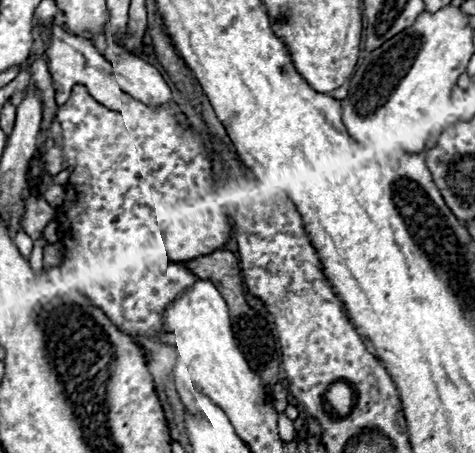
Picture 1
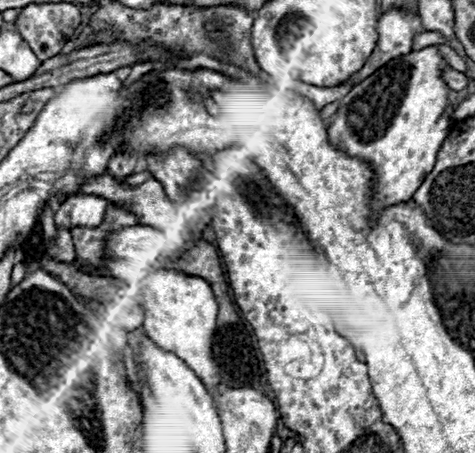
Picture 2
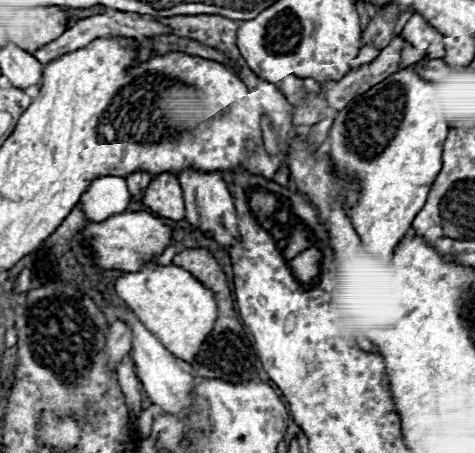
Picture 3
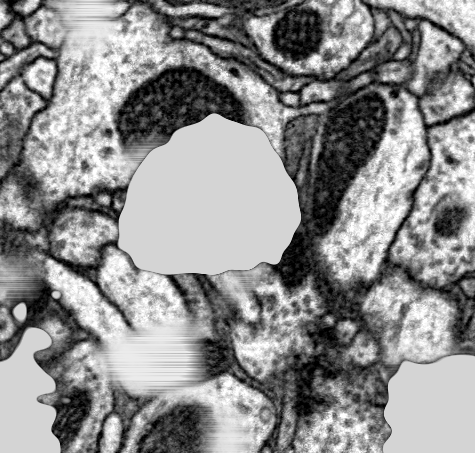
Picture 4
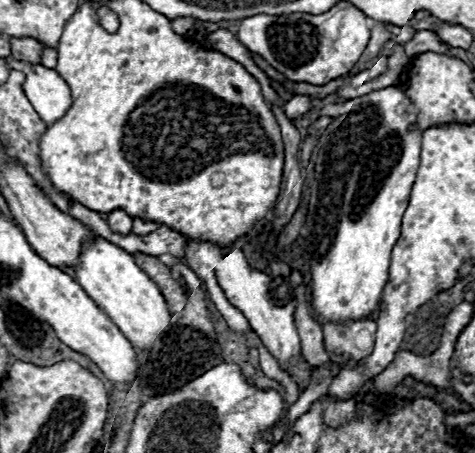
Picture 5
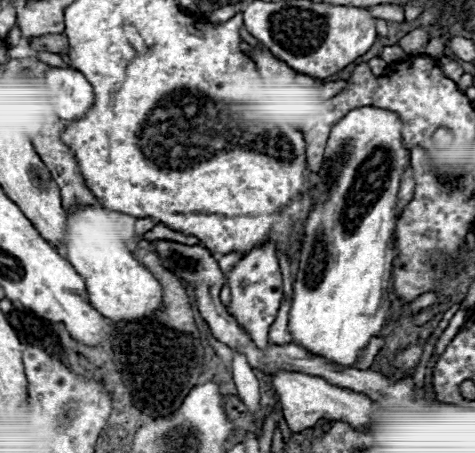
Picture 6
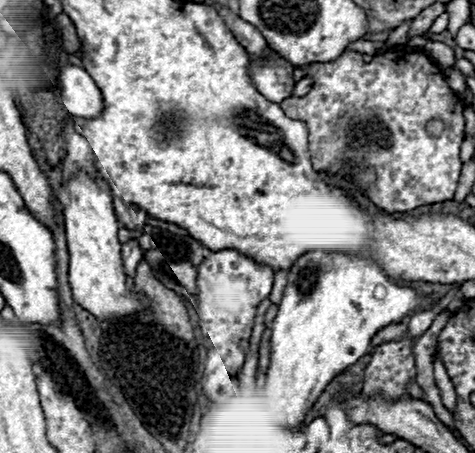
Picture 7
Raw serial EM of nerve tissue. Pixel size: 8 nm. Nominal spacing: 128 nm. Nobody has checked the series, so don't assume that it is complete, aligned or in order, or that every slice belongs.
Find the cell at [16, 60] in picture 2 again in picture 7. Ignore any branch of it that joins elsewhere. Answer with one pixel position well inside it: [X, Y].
[81, 95]

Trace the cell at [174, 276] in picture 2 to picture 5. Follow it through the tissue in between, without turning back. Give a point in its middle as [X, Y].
[123, 292]

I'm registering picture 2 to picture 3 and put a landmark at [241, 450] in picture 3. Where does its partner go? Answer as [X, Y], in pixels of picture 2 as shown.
[233, 446]

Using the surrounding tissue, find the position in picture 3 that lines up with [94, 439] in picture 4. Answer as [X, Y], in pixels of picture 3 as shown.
[107, 435]

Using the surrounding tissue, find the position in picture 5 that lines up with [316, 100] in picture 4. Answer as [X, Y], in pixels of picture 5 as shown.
[310, 108]

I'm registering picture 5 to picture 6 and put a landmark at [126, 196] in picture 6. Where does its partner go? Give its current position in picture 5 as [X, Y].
[120, 204]

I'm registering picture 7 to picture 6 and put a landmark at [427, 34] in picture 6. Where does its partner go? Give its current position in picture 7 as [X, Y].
[420, 22]

